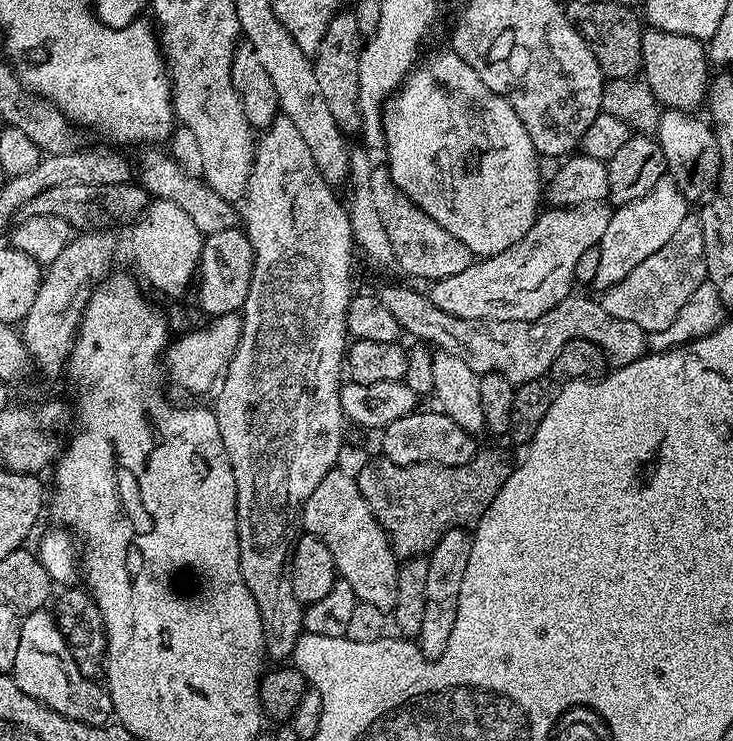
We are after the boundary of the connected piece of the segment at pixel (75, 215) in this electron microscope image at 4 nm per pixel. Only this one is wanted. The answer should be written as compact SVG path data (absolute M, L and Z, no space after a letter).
M136 182L104 187L98 184L63 184L50 186L50 190L42 190L38 198L30 198L30 202L20 208L18 216L20 220L29 220L35 216L57 216L69 221L73 229L84 230L89 227L88 220L104 220L107 216L116 224L122 223L123 220L135 222L149 203L148 191Z

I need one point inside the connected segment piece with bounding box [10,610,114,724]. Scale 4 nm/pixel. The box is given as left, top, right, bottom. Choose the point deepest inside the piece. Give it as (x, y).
(44, 668)

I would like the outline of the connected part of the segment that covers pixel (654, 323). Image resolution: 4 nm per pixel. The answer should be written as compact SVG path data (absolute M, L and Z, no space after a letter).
M690 214L682 218L678 230L674 230L670 242L666 242L662 250L654 250L646 262L638 262L622 282L603 289L601 296L604 297L599 297L598 303L612 318L632 319L635 325L651 334L666 330L666 326L678 318L678 310L690 302L694 290L705 284L707 278L704 231L699 215Z

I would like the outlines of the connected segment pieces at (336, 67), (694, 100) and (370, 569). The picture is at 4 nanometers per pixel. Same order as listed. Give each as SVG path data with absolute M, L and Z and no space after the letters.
M341 10L330 22L318 50L314 54L312 69L318 74L318 86L326 97L326 106L330 106L330 114L334 114L334 122L338 122L340 131L345 134L360 131L360 102L358 100L358 62L362 37L358 30L355 11Z
M645 31L642 38L642 79L654 90L656 101L668 110L691 113L705 103L710 87L710 57L701 41L669 32Z
M337 466L314 486L314 494L306 498L302 509L302 528L309 536L326 542L326 550L334 554L334 566L339 579L350 582L357 601L378 606L385 614L394 608L394 594L398 594L398 557L384 527L374 518L362 490L358 490L356 477Z

